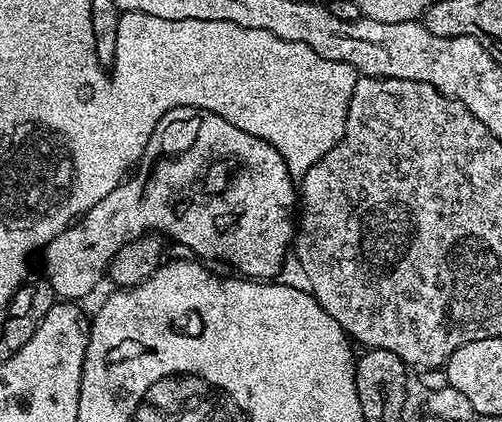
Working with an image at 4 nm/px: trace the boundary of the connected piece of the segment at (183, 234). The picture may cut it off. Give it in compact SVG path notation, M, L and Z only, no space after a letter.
M194 106L171 108L171 112L167 112L161 117L157 131L151 136L136 173L122 180L111 192L107 192L107 196L103 196L103 200L99 200L99 204L95 204L95 208L91 208L86 214L81 215L72 226L68 226L63 232L59 232L59 236L55 236L46 244L43 251L43 257L45 257L43 276L51 276L49 283L54 292L57 293L58 299L82 300L81 298L87 297L100 284L101 278L103 282L110 260L115 256L115 252L119 252L119 248L123 248L123 244L127 244L132 238L137 238L140 234L160 232L166 239L174 238L179 245L186 246L190 250L186 251L198 259L210 260L209 258L214 258L217 262L233 262L234 268L237 269L234 271L238 275L250 280L273 280L280 275L281 265L285 263L286 257L295 242L295 207L298 202L299 194L295 189L295 182L289 173L287 164L279 156L276 148L267 144L267 140L259 140L259 136L251 136L247 132L243 132L243 128L235 128L235 124L227 124L227 120L223 120L223 116L219 116L214 110L205 110Z

